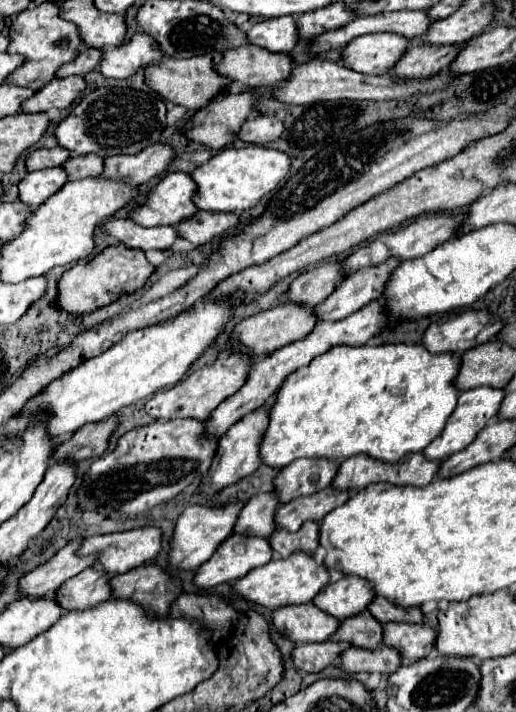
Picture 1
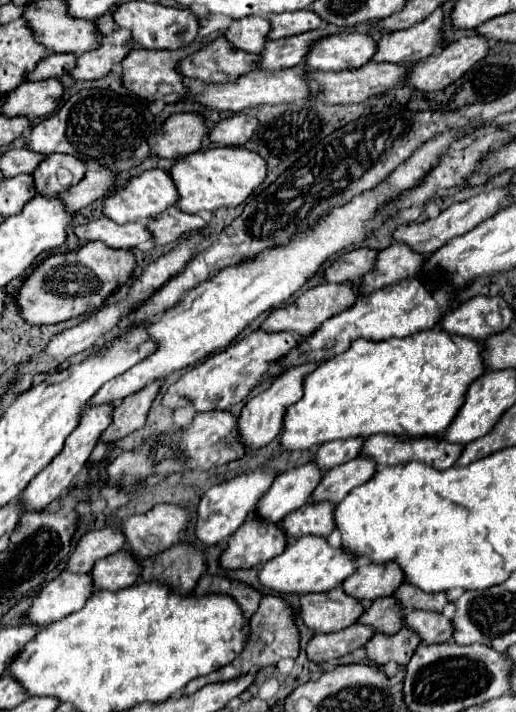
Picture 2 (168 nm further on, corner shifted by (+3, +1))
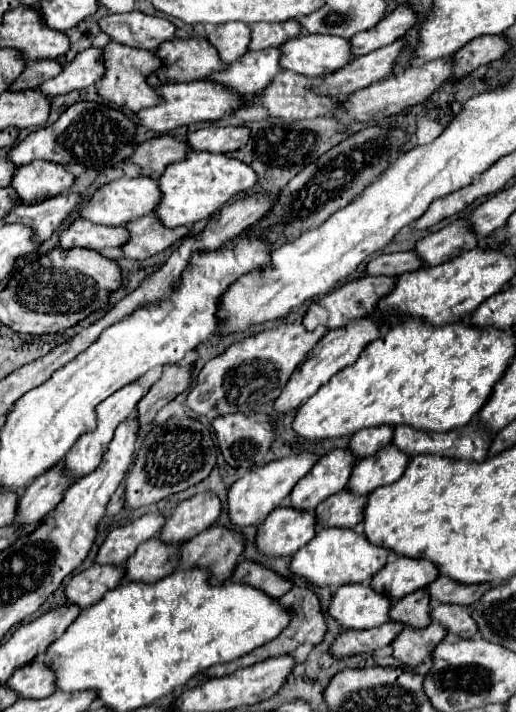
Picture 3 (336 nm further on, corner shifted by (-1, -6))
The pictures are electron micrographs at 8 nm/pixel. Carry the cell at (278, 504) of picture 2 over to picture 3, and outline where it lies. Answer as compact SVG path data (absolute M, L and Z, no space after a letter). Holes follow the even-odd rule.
M335 449L323 455L291 491L291 507L315 511L321 501L347 485L355 463L357 459L349 449Z

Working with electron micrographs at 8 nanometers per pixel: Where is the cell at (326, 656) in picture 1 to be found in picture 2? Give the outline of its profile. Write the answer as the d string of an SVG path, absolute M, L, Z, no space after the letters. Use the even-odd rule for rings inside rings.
M353 624L333 634L315 634L307 644L307 658L315 664L341 658L361 648L371 636L373 636L373 628L363 624Z

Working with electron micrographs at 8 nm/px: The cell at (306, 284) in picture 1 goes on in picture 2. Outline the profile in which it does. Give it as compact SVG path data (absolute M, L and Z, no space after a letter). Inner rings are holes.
M357 248L343 254L331 266L325 268L325 282L333 282L333 284L357 282L363 274L367 274L373 268L375 256L377 250L371 248Z

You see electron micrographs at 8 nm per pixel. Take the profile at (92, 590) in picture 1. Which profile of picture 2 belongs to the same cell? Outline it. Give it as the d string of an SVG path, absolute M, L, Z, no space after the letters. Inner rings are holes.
M119 550L117 554L111 554L93 566L91 570L93 592L97 590L117 592L127 586L133 586L137 582L139 572L141 572L139 562L125 550Z

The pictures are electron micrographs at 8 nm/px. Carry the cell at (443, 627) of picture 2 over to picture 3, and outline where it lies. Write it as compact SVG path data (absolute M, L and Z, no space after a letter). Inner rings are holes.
M435 605L431 615L453 635L459 635L463 639L471 639L477 633L477 623L471 617L471 607L461 605Z

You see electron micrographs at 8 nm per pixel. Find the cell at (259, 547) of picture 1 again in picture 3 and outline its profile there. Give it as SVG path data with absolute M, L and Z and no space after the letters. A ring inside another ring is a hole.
M281 505L259 525L257 545L267 555L293 555L315 535L315 515Z

